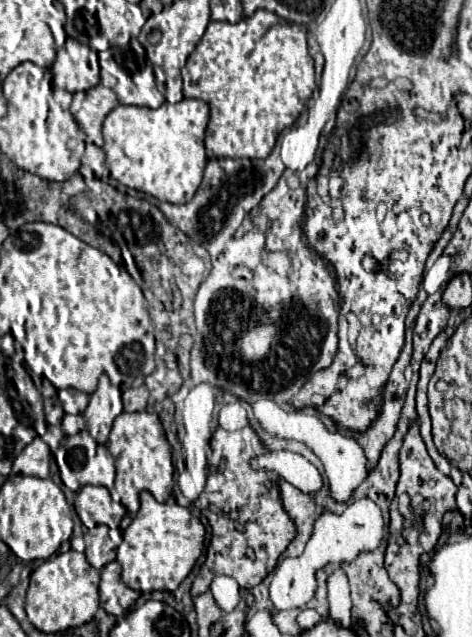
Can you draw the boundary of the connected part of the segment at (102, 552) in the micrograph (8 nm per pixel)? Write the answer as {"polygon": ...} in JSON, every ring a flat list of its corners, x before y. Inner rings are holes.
{"polygon":[[93,527,91,531,85,533,85,555,87,561,95,567,95,569,103,569,107,563,115,561,117,555,117,545,111,541,109,537,109,527]]}

